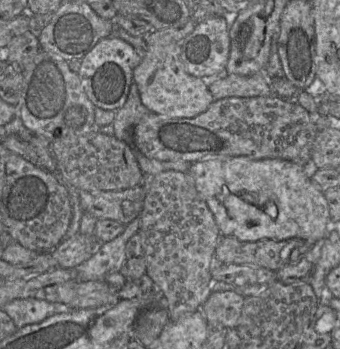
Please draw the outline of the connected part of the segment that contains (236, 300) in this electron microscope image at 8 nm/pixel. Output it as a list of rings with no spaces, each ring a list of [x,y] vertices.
[[[236,291],[212,292],[202,306],[207,322],[219,322],[226,328],[237,328],[245,297]]]

